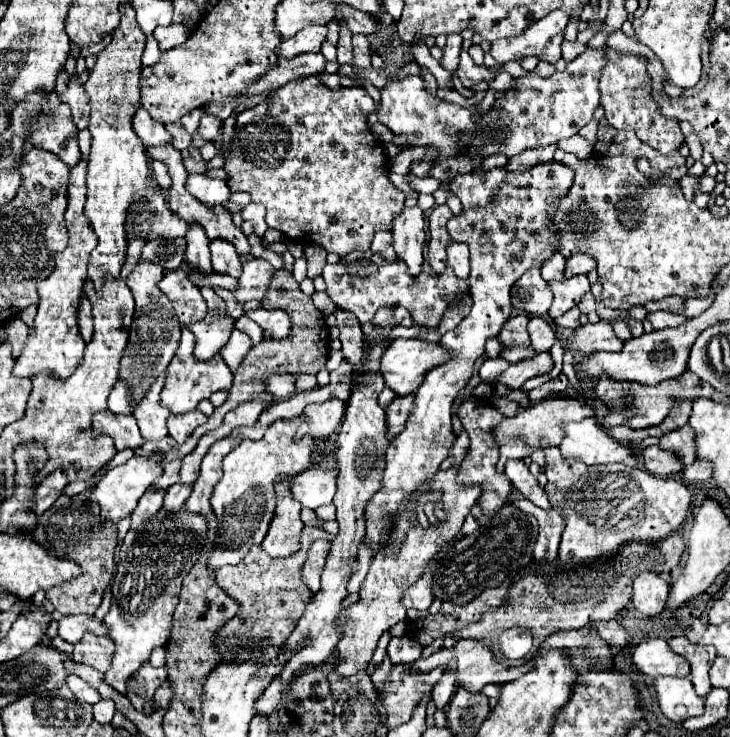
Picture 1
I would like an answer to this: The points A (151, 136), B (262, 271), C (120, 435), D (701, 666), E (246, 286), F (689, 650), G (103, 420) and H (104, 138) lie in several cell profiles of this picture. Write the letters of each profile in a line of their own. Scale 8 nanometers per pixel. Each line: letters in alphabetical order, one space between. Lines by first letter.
A
B E
C G
D F
H

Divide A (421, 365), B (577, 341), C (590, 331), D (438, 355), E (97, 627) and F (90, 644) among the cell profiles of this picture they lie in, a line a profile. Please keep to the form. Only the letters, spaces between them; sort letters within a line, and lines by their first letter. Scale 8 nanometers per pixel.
A D
B C
E
F

